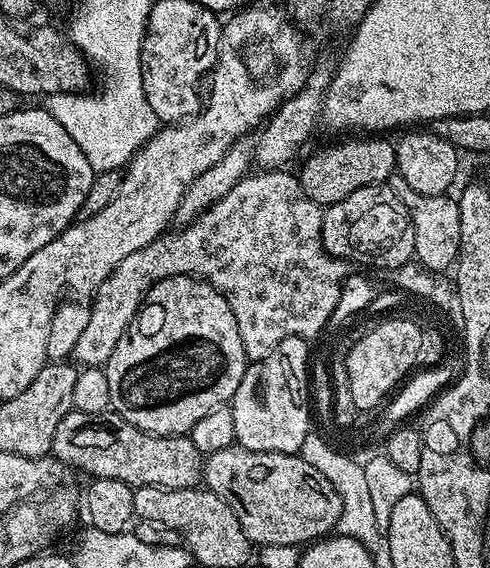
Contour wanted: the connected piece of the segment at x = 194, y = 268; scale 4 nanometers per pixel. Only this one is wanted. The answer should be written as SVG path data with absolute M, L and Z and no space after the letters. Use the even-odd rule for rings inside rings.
M282 168L250 173L242 178L239 184L235 184L235 188L231 188L231 192L227 192L227 196L223 196L223 200L219 200L211 208L207 208L194 222L182 225L177 228L181 230L175 231L174 234L162 233L161 237L156 238L151 244L139 248L139 252L131 252L131 256L127 256L127 260L123 260L119 264L119 268L115 268L115 272L111 272L111 276L107 276L107 280L103 280L101 287L95 291L95 297L92 299L94 302L91 302L91 320L87 320L87 328L83 332L83 336L79 336L79 344L75 344L71 355L72 361L82 367L104 367L105 361L111 356L111 352L115 352L115 344L119 344L119 340L125 335L125 329L129 326L129 322L137 315L137 310L145 301L145 295L148 294L150 288L159 280L180 274L191 274L195 278L204 278L220 294L225 295L227 304L231 306L231 312L235 312L235 320L239 324L239 340L243 340L245 357L249 362L263 360L263 356L267 356L267 352L271 352L279 343L288 338L313 340L316 334L317 336L320 335L328 322L328 318L335 311L336 302L340 298L341 287L344 285L345 279L351 274L351 266L343 258L332 258L323 248L321 243L322 207L313 202L311 196L307 196L303 192L300 177L296 173L288 174L289 172L288 169Z

